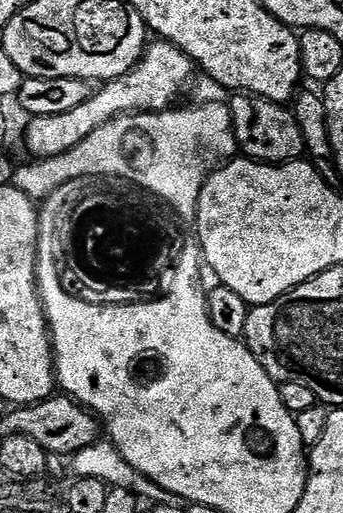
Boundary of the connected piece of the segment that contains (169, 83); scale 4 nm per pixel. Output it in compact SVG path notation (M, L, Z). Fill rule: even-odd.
M157 39L156 44L149 43L144 49L140 61L126 74L107 81L104 88L95 93L92 99L82 102L82 106L74 106L70 114L54 114L53 116L34 116L28 124L28 148L33 157L43 158L57 156L82 142L82 138L90 138L98 126L110 122L116 116L126 116L134 112L166 112L177 103L176 99L188 88L192 80L194 65L192 59L178 50L178 46L166 40Z

